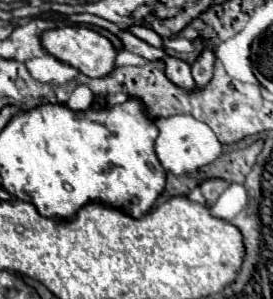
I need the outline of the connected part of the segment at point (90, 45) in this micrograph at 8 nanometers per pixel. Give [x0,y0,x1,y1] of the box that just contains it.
[41,27,117,77]

